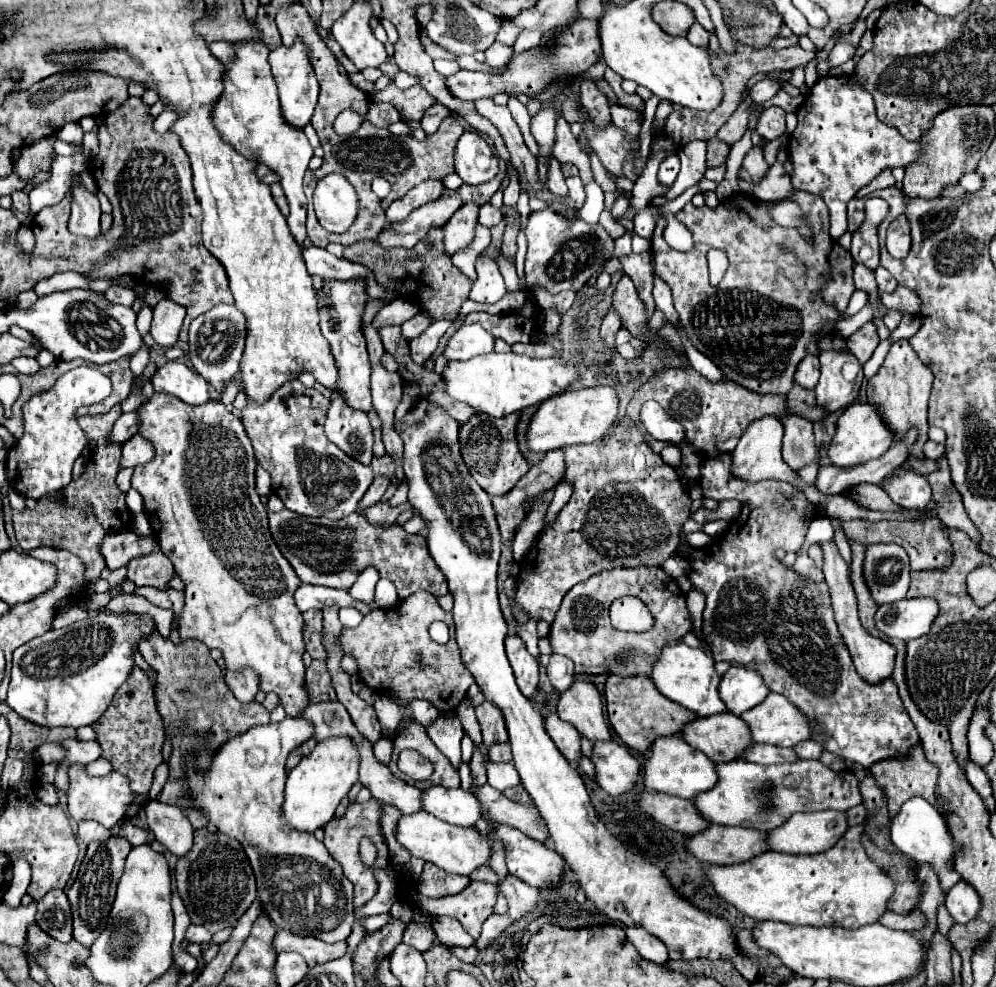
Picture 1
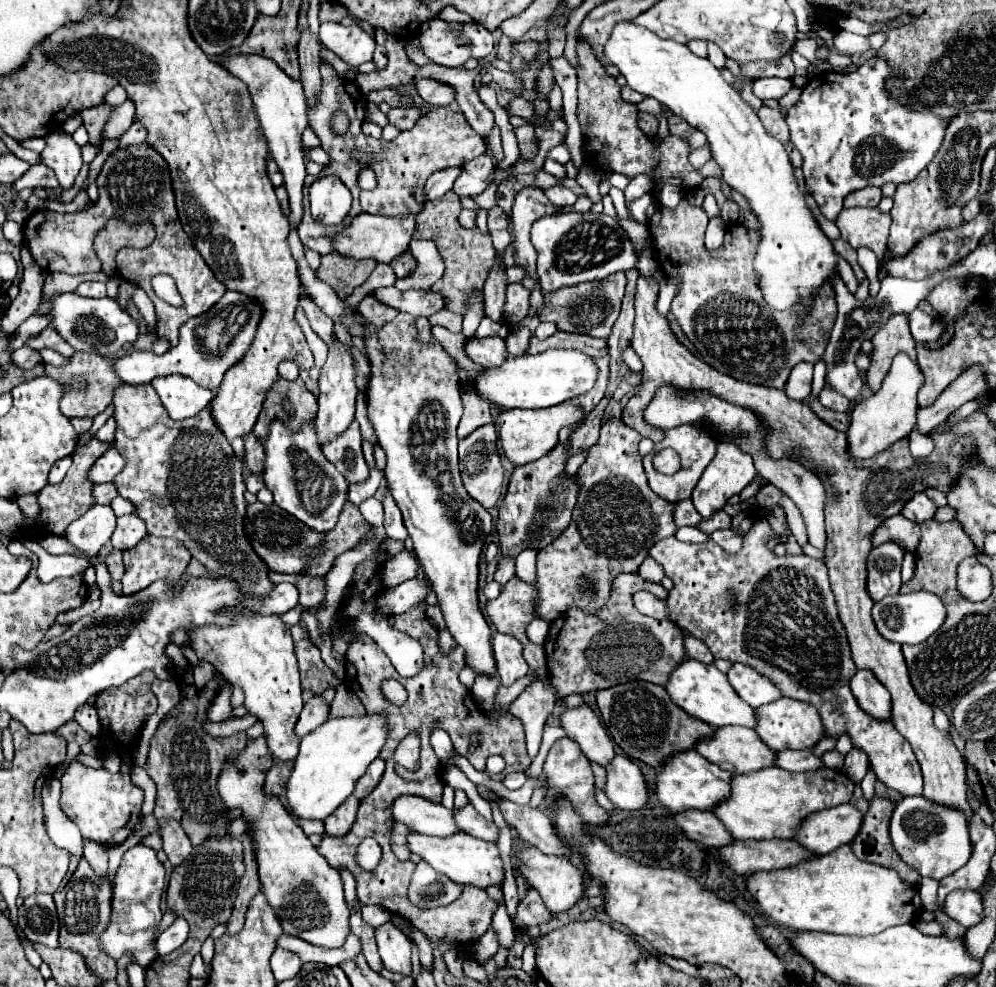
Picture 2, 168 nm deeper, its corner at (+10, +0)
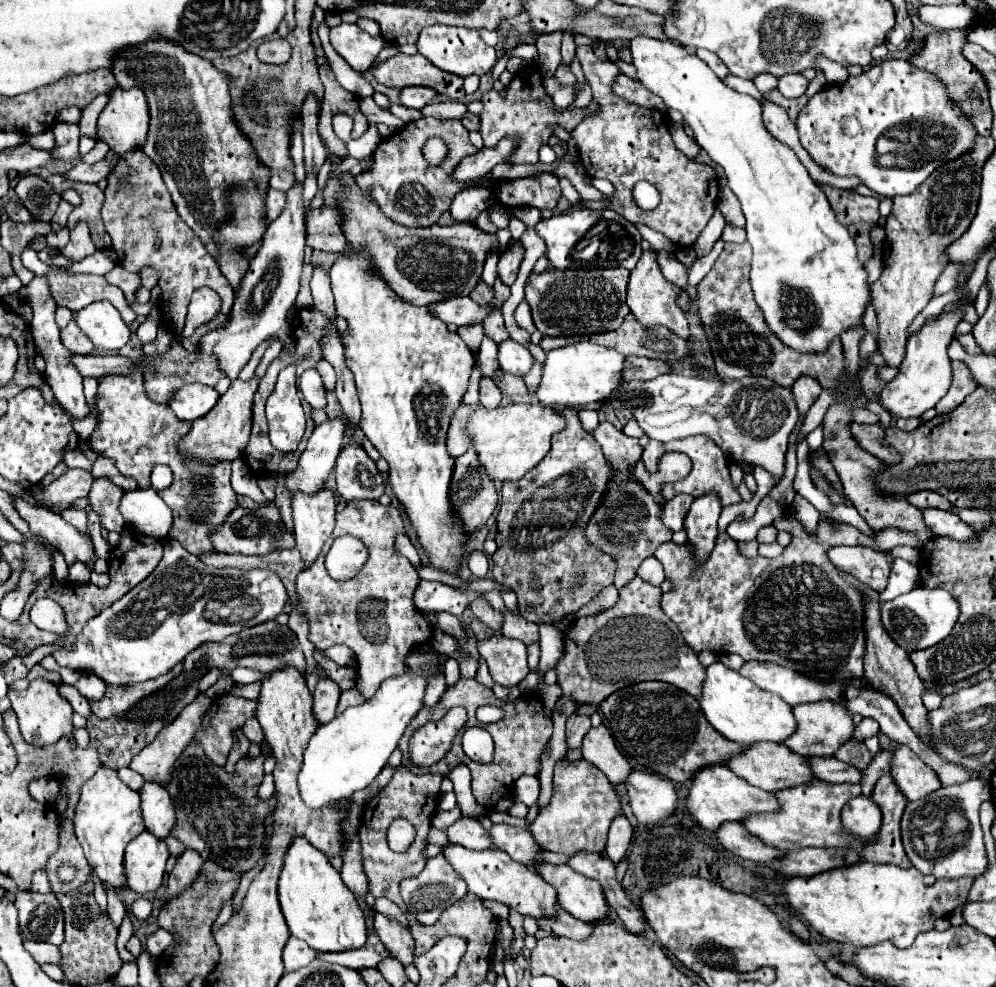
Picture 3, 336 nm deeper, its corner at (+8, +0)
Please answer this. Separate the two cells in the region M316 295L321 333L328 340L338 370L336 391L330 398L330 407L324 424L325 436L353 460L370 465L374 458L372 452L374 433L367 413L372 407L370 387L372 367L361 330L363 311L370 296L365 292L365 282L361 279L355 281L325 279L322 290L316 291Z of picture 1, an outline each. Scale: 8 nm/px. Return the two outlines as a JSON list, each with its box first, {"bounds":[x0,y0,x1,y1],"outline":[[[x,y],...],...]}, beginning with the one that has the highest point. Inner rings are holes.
[{"bounds":[316,279,372,414],"outline":[[[325,279],[322,290],[316,291],[316,295],[321,333],[328,340],[338,370],[335,392],[341,395],[345,404],[353,409],[363,410],[367,414],[372,407],[370,387],[372,367],[361,330],[363,311],[367,299],[370,299],[365,292],[365,282],[361,279],[355,281]]]},{"bounds":[324,393,374,465],"outline":[[[338,393],[332,394],[324,424],[325,436],[347,456],[360,464],[370,465],[374,458],[373,427],[366,412],[351,408]]]}]

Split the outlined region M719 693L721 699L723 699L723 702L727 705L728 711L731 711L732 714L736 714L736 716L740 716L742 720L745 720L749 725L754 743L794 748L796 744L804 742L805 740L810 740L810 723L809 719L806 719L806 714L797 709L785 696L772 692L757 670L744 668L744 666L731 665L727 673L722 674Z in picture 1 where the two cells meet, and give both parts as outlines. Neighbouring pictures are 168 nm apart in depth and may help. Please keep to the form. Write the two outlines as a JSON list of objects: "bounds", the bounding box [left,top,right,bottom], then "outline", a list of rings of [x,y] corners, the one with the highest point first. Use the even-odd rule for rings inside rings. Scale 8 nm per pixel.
[{"bounds":[719,665,771,716],"outline":[[[731,665],[727,673],[722,674],[719,693],[721,699],[727,705],[728,711],[736,714],[736,716],[740,716],[740,714],[744,714],[747,710],[755,708],[761,702],[764,702],[765,699],[768,699],[768,694],[771,693],[771,690],[757,670]]]},{"bounds":[740,692,810,748],"outline":[[[772,692],[768,699],[740,714],[749,725],[754,743],[794,748],[810,740],[809,719],[785,696]]]}]

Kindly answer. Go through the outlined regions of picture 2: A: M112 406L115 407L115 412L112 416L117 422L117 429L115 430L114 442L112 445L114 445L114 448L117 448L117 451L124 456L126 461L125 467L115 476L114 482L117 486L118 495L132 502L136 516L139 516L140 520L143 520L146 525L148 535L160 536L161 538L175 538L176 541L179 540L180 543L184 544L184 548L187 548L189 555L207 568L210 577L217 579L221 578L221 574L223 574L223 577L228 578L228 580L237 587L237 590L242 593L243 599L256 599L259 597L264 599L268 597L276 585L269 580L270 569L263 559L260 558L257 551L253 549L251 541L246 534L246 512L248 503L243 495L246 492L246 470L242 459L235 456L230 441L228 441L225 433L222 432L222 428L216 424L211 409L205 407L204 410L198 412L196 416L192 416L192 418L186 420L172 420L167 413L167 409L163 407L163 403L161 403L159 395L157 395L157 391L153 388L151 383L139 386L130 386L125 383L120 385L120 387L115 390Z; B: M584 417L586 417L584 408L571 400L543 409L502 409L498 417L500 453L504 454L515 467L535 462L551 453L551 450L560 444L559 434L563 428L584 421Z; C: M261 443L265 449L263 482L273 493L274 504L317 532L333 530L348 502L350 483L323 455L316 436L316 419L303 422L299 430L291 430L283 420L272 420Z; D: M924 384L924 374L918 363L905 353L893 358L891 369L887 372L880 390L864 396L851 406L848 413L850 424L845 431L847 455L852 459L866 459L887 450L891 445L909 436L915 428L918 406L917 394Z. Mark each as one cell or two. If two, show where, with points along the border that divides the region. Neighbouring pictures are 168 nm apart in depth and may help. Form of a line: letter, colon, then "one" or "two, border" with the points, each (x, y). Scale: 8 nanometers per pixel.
A: one
B: one
C: one
D: one

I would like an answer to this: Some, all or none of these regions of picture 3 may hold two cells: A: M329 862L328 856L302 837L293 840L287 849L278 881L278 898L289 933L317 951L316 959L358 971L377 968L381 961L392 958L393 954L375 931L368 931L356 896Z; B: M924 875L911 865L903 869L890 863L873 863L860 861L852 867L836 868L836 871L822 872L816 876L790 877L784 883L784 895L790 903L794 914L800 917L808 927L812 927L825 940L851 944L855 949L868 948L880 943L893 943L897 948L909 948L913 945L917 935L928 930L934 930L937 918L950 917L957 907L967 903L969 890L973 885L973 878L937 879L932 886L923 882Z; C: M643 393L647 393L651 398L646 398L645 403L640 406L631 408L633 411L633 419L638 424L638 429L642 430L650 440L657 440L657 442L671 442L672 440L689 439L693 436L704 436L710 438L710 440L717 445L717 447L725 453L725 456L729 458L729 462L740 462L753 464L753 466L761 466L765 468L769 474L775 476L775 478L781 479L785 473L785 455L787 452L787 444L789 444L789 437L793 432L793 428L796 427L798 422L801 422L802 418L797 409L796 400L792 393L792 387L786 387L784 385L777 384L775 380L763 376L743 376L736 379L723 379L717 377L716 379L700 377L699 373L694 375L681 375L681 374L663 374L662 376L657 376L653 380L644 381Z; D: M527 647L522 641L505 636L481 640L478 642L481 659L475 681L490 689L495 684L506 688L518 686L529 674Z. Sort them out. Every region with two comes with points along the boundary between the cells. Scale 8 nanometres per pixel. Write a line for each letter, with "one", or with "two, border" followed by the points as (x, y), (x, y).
A: two, border (369, 932), (362, 947), (340, 952), (318, 953)
B: one
C: one
D: two, border (481, 659), (485, 663), (488, 674), (496, 683)

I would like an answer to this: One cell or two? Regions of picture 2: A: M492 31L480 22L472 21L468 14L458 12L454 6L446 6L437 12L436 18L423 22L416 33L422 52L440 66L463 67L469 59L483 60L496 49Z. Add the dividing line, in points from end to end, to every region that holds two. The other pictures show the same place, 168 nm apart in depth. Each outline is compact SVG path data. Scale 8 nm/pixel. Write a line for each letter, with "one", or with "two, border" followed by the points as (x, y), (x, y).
A: two, border (436, 17), (450, 21), (471, 21)

